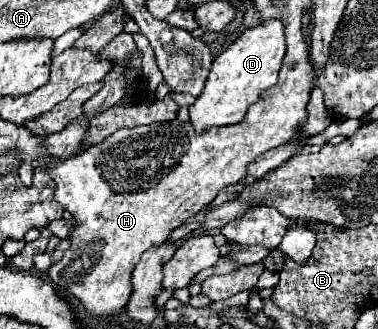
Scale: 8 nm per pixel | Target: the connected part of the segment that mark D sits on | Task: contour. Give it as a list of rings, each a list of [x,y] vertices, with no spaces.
[[[268,19],[258,23],[256,27],[246,29],[222,55],[214,59],[202,95],[196,97],[194,105],[190,105],[190,125],[200,133],[206,127],[242,121],[248,105],[258,101],[260,93],[276,83],[284,53],[284,21]]]

